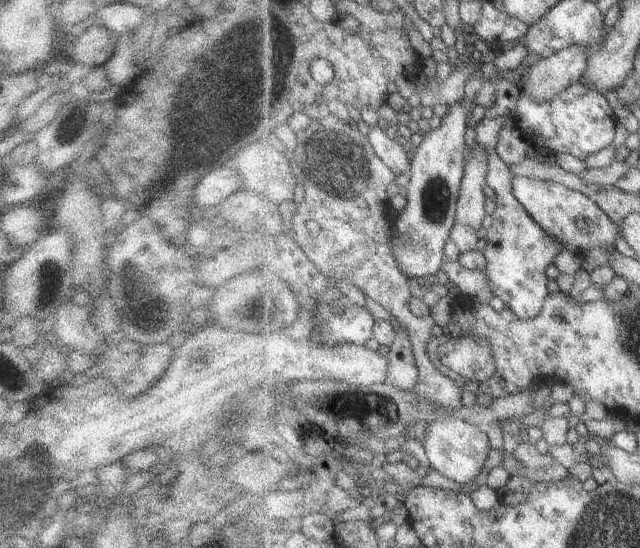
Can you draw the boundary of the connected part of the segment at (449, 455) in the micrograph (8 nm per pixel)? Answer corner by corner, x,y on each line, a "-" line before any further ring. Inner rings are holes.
446,418
432,422
426,431
424,447
431,467
442,476
461,484
469,484
474,479
478,479
492,453
490,437
478,425
458,418

